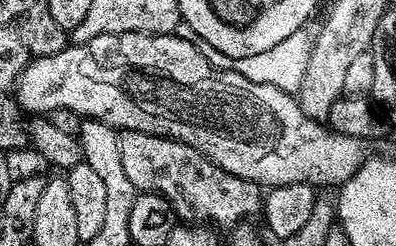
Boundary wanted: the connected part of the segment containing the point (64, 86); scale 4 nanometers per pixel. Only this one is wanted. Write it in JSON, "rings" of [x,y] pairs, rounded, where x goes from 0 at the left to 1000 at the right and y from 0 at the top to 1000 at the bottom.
{"rings":[[[316,130],[301,146],[245,146],[220,179],[177,179],[149,203],[139,228],[114,228],[98,244],[83,244],[56,289],[40,346],[40,402],[58,443],[76,463],[121,463],[144,439],[192,447],[192,463],[202,463],[210,480],[250,488],[278,508],[290,528],[381,537],[389,553],[432,553],[437,569],[452,569],[475,593],[485,593],[497,618],[523,634],[538,667],[563,683],[576,707],[586,707],[596,724],[634,732],[639,748],[654,752],[672,772],[697,756],[727,756],[730,748],[788,748],[795,756],[846,748],[846,756],[861,756],[889,724],[889,707],[899,707],[899,691],[927,630],[927,589],[917,569],[904,553],[886,553],[871,528],[841,537],[838,524],[823,520],[833,512],[821,500],[778,484],[768,463],[768,447],[758,447],[750,402],[732,374],[707,366],[684,341],[636,333],[626,317],[616,317],[616,301],[596,301],[581,289],[578,272],[540,276],[535,252],[525,252],[525,236],[515,236],[508,191],[487,159],[480,163],[457,163],[449,138],[391,146],[374,130]]]}

